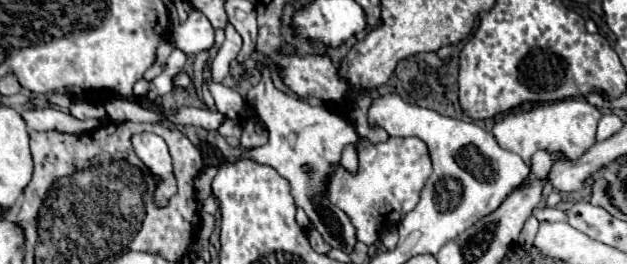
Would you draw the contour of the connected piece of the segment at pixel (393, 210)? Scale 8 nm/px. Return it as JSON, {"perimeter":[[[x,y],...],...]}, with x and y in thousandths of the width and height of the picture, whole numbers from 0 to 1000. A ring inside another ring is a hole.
{"perimeter":[[[573,519],[569,587],[569,648],[560,655],[537,617],[515,739],[522,739],[528,769],[553,807],[557,837],[569,867],[573,913],[595,928],[611,867],[633,852],[636,830],[643,830],[643,814],[659,799],[668,769],[668,723],[687,663],[687,595],[675,527],[662,519],[620,519],[614,542],[585,542],[585,527]]]}

